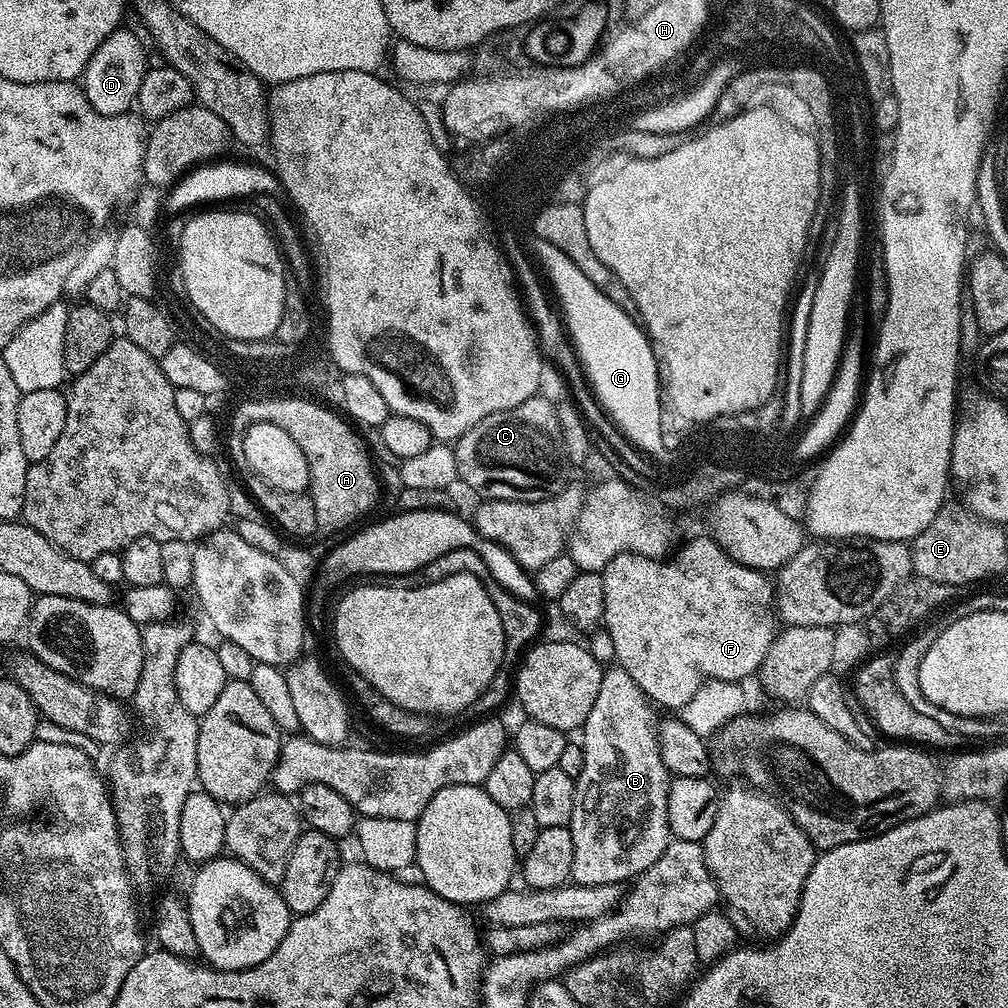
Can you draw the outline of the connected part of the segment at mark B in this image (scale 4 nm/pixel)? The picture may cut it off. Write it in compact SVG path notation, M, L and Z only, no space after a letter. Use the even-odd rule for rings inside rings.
M619 666L609 667L598 689L594 710L586 718L582 729L584 765L576 782L572 837L574 838L574 866L572 880L577 884L623 885L640 876L666 850L670 843L668 830L668 786L670 774L660 753L657 721L652 721L653 705L634 678Z

